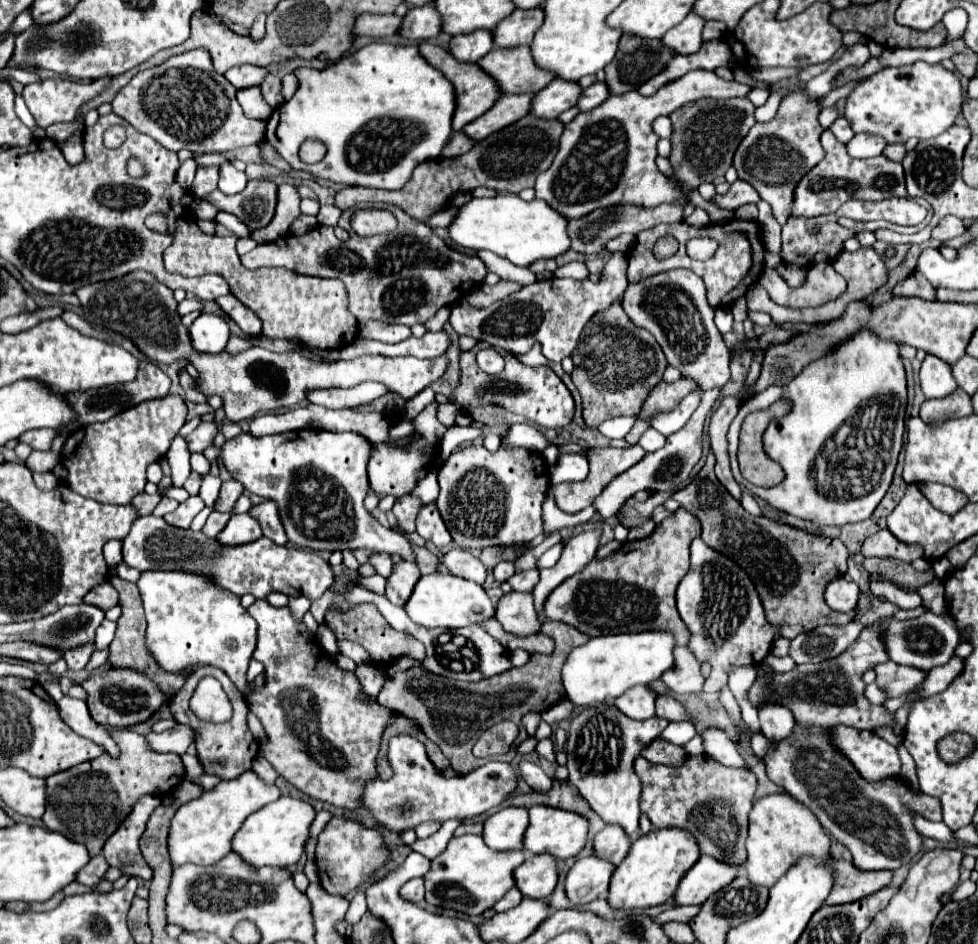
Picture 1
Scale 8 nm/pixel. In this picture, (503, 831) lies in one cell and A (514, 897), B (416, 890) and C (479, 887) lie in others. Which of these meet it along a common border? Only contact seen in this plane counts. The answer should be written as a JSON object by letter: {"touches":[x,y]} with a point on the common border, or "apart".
{"A":"apart","B":"apart","C":{"touches":[498,849]}}

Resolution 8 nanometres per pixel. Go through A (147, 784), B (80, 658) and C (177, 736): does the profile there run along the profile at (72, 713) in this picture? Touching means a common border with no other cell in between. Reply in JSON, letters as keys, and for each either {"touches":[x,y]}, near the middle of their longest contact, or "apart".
{"A":{"touches":[117,745]},"B":"apart","C":"apart"}

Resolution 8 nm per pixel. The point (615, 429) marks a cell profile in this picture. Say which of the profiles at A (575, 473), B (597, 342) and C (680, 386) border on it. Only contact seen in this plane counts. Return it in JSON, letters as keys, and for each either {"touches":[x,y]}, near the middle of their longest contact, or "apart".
{"A":"apart","B":{"touches":[622,415]},"C":{"touches":[632,427]}}

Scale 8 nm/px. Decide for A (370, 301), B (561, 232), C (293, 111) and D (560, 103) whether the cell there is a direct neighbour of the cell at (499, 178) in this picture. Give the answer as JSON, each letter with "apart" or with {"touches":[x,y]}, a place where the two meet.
{"A":{"touches":[406,213]},"B":{"touches":[508,192]},"C":{"touches":[401,186]},"D":{"touches":[542,117]}}

